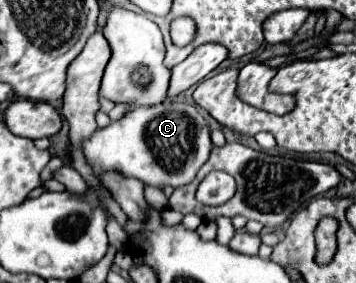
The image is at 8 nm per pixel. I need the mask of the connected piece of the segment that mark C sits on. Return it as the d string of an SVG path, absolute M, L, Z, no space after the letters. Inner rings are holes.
M164 101L160 105L136 107L122 119L112 121L108 127L96 129L88 141L84 141L84 159L98 179L98 187L108 191L100 181L100 175L114 171L122 177L140 179L146 185L164 189L166 185L178 189L188 185L198 169L208 161L212 151L210 129L196 105Z

